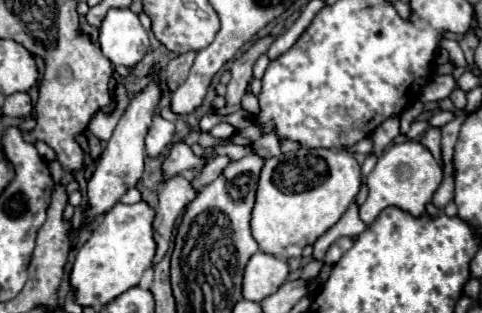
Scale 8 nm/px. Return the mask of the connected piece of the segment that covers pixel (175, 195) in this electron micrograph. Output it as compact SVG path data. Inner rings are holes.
M170 176L162 182L158 190L160 204L156 208L156 220L154 220L154 240L158 242L154 264L158 264L164 258L176 218L182 214L186 204L196 198L196 194L198 192L194 190L192 182L184 176Z

